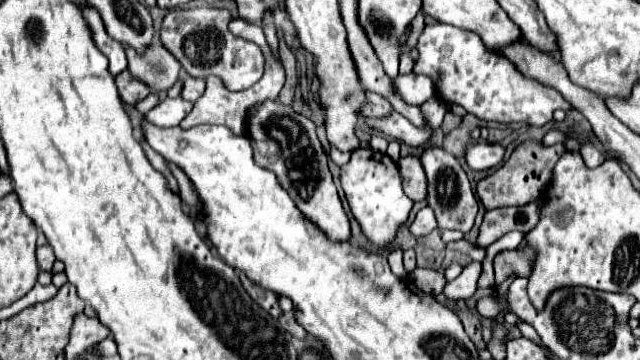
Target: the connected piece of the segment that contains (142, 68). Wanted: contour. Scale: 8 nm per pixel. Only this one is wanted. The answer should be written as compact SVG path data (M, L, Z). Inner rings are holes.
M155 42L155 46L151 46L143 58L139 58L135 50L127 50L127 58L131 74L137 74L135 78L143 78L143 82L147 82L147 86L151 86L155 92L169 90L181 72L179 62L169 50L163 50L161 42Z

